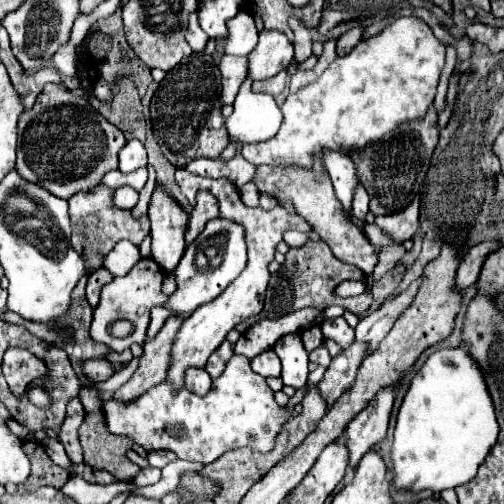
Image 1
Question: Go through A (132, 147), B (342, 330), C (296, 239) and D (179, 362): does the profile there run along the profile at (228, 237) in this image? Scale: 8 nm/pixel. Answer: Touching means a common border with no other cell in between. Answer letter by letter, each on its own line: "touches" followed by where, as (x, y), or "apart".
A: apart
B: apart
C: apart
D: touches (238, 273)

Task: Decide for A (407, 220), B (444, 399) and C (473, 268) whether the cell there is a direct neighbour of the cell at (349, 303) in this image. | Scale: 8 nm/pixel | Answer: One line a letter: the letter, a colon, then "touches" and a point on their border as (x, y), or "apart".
A: apart
B: apart
C: apart

